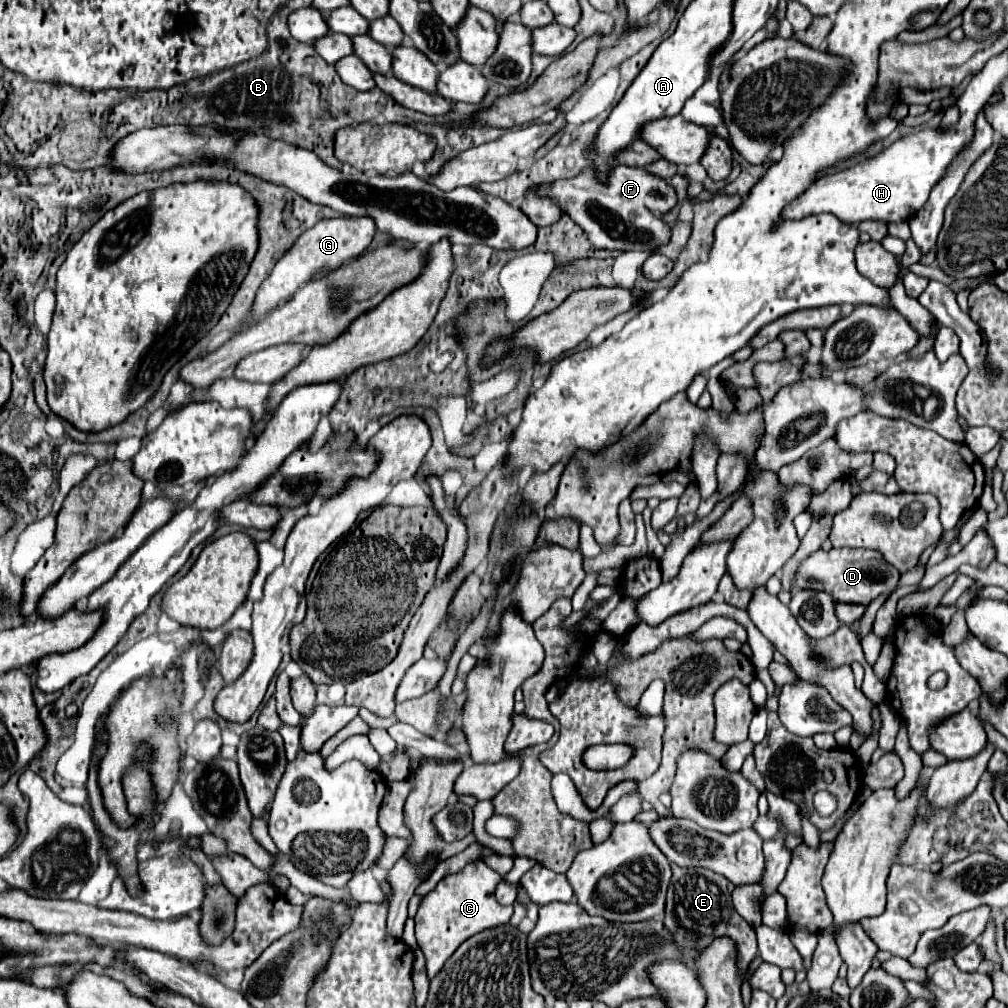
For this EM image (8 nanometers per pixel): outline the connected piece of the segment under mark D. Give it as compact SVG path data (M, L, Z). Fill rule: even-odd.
M818 549L806 559L800 561L798 571L792 581L792 593L810 589L810 591L826 591L836 603L862 603L868 605L880 593L894 589L900 573L882 559L878 551L872 549Z

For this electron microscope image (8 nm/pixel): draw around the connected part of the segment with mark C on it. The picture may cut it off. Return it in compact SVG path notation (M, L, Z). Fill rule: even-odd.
M480 859L466 865L460 873L440 879L438 885L422 899L416 913L416 940L426 958L428 977L434 977L442 969L462 941L474 933L510 921L514 907L502 907L494 897L498 879L502 877Z

